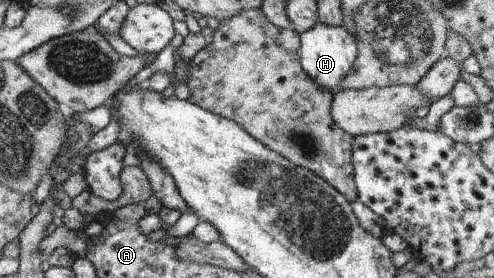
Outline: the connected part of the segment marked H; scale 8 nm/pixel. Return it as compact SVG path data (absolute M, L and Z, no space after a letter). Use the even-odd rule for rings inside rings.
M317 22L310 30L298 34L298 60L302 72L319 88L333 96L340 91L340 83L349 74L356 58L355 40L343 26L329 27Z

